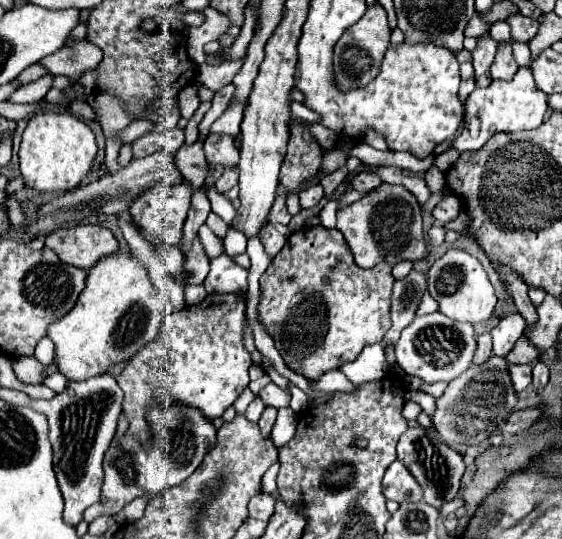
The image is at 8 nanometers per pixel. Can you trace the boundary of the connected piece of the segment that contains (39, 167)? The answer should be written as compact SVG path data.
M47 107L29 117L19 147L21 175L27 187L39 191L69 191L75 189L91 171L97 153L93 131L69 109Z

